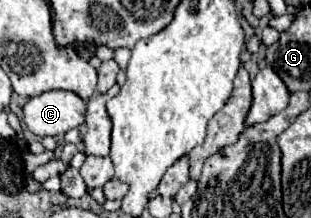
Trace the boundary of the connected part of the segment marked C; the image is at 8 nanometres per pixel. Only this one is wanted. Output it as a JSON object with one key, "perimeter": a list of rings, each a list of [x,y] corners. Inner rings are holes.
{"perimeter":[[[49,90],[29,98],[23,108],[27,128],[37,136],[63,136],[85,122],[87,104],[75,92]]]}

